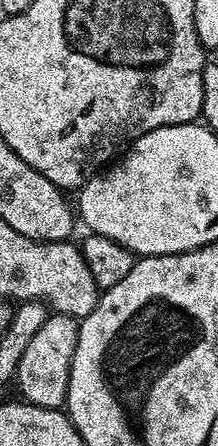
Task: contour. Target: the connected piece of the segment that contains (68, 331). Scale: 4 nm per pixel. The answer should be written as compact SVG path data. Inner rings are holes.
M47 315L44 326L40 326L32 342L28 342L28 350L24 350L24 358L20 358L16 377L16 385L22 391L21 399L25 403L35 404L37 408L56 409L65 405L72 354L76 354L78 325L79 321L73 316Z

